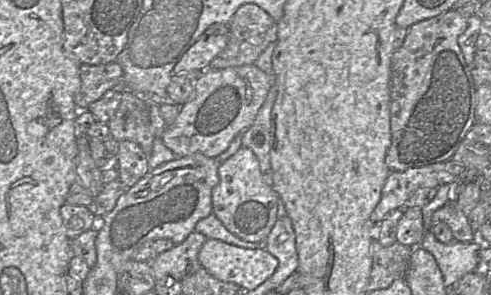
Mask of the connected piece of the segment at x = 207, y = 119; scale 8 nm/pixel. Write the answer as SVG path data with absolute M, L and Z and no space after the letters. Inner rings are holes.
M254 64L203 71L193 96L180 106L175 121L166 126L161 137L164 145L178 157L196 153L217 157L235 136L253 124L273 83L274 73L266 74Z

